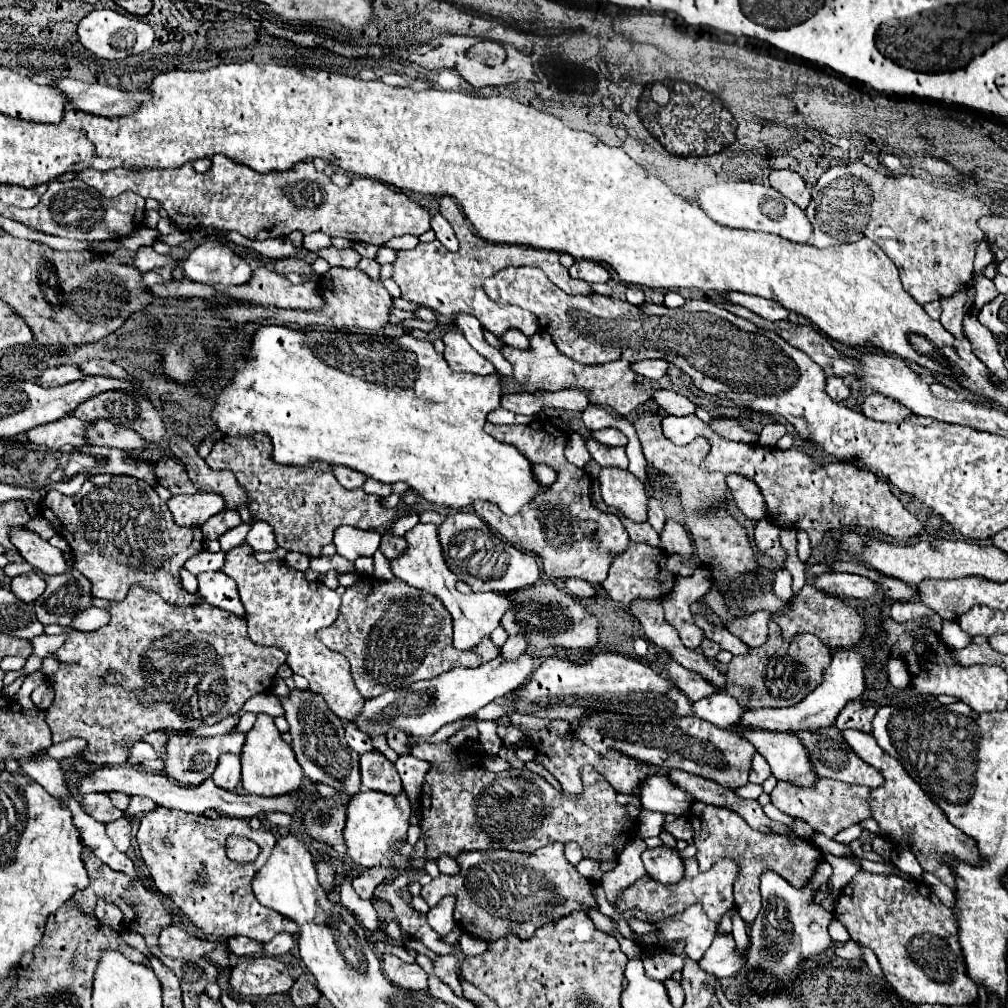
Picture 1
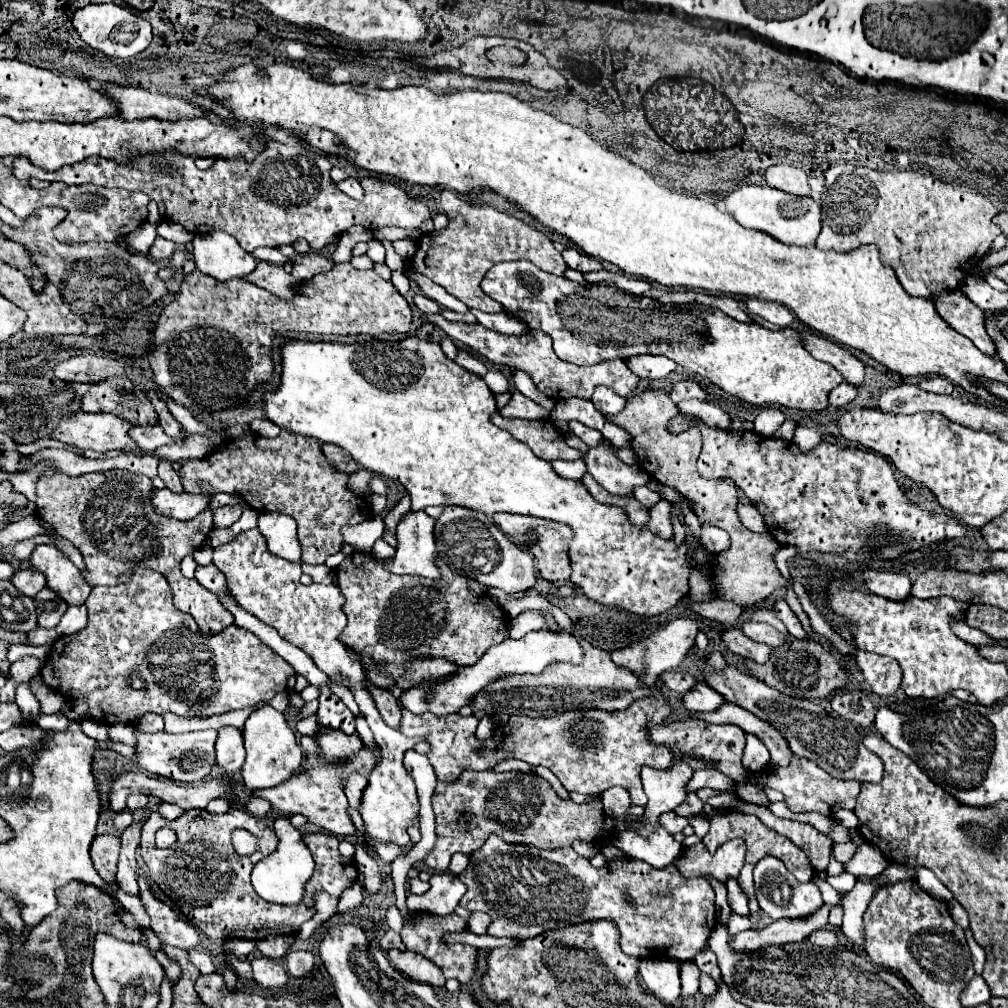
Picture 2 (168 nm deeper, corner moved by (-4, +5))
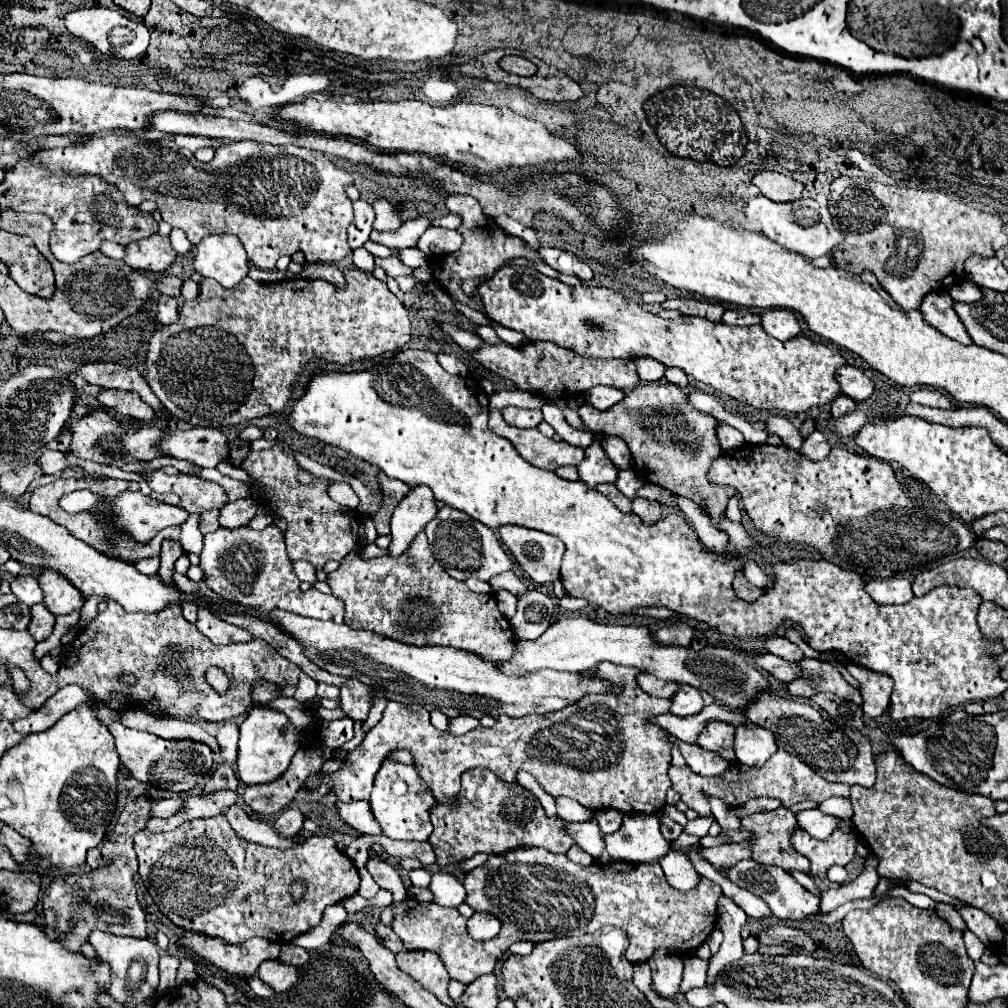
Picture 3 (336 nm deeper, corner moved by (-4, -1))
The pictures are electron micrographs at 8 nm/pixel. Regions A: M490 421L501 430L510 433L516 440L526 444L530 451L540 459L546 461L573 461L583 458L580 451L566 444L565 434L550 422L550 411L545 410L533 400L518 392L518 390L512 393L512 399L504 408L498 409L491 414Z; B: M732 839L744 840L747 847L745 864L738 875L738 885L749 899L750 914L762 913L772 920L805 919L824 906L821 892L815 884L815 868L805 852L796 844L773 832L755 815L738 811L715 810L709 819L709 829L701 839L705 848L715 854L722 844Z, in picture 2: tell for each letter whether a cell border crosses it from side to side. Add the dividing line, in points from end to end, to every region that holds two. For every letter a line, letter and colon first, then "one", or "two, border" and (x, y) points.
A: two, border (497, 411), (508, 417), (550, 419)
B: two, border (812, 879), (799, 881), (777, 857), (762, 857), (752, 871), (755, 898), (761, 912)

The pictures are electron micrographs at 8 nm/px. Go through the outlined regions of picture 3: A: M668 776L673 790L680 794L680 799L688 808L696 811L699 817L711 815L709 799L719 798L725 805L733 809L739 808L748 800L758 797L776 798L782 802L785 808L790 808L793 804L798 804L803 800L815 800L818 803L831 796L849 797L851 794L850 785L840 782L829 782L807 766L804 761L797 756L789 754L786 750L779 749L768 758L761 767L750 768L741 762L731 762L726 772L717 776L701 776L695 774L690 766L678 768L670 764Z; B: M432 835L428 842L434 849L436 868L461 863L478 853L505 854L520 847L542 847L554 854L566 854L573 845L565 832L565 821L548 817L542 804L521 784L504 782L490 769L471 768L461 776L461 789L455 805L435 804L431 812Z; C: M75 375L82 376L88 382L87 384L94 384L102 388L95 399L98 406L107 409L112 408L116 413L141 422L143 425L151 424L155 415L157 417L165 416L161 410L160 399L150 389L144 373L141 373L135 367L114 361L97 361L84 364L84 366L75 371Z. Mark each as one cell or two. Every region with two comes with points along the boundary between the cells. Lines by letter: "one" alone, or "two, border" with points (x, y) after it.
A: one
B: one
C: two, border (102, 389), (133, 390), (153, 409), (155, 414)

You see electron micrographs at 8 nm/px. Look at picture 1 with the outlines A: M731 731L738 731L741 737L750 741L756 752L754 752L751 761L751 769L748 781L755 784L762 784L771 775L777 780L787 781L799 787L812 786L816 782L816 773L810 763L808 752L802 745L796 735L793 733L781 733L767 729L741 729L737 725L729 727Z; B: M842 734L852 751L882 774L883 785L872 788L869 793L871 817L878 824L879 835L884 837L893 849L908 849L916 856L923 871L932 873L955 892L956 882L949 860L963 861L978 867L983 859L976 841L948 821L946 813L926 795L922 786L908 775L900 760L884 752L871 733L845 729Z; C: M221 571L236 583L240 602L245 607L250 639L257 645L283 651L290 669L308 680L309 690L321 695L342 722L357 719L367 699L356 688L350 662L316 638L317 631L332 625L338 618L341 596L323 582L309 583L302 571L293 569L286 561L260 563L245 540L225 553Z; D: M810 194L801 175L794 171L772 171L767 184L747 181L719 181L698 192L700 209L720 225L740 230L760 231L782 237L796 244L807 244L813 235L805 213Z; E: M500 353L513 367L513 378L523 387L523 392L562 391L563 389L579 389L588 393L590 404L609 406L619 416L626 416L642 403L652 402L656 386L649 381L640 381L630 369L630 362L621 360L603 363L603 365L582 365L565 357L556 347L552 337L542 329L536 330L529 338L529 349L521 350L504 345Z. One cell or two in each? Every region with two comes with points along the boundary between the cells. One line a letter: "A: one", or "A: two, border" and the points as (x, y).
A: two, border (756, 752), (766, 761), (772, 774)
B: one
C: one
D: two, border (767, 184), (786, 197), (804, 210)
E: one

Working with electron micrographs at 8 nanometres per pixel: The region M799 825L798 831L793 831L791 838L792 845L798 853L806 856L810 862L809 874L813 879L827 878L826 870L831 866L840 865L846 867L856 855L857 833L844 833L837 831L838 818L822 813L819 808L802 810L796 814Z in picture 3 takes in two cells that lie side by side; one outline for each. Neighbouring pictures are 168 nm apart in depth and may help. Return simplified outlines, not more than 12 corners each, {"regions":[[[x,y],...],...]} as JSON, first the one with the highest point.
{"regions":[[[819,808],[796,814],[799,829],[825,840],[837,831],[838,818]],[[793,831],[792,845],[810,862],[813,879],[856,855],[857,833],[835,831],[825,840]]]}

